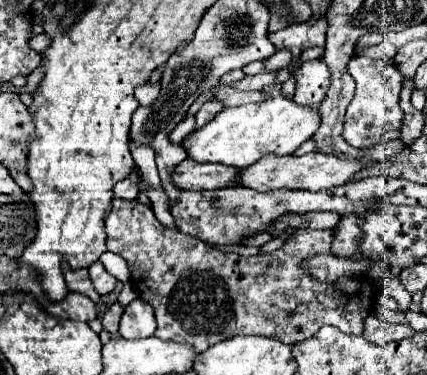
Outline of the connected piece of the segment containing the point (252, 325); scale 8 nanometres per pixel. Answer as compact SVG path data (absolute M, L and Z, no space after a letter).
M113 198L113 210L105 220L105 230L109 234L107 250L121 254L127 260L127 264L131 266L131 280L137 294L155 310L155 334L163 340L193 344L197 352L203 352L209 346L239 334L261 334L283 340L285 344L297 344L313 336L325 324L335 326L345 334L357 336L363 334L365 318L371 314L373 302L379 294L375 290L375 280L369 282L365 276L363 282L359 276L343 276L337 282L323 284L303 268L303 262L309 256L331 254L333 230L299 230L273 254L245 258L235 252L217 252L195 236L185 236L177 230L163 228L149 206L141 204L139 200L117 198Z

